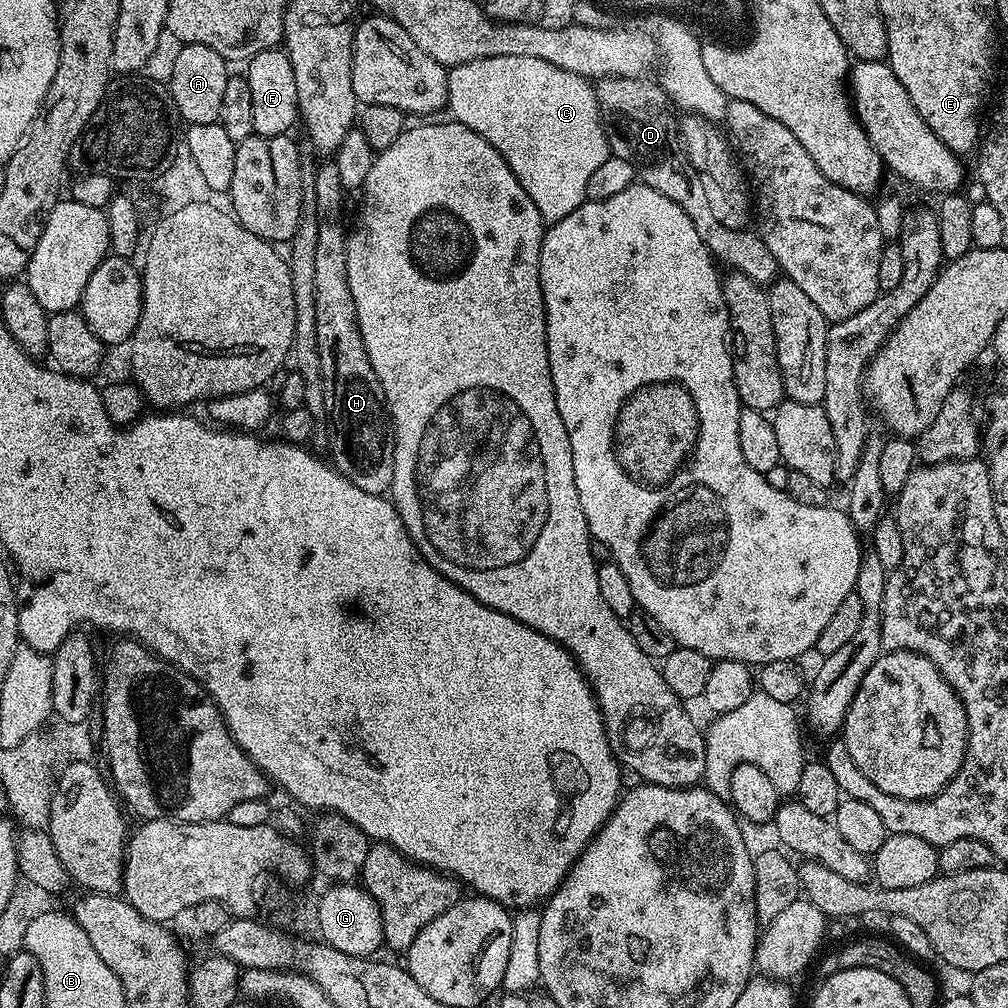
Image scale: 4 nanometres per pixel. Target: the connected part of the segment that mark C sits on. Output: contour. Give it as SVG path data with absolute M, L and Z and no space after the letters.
M487 56L451 65L448 68L446 108L452 111L451 119L455 123L474 130L474 134L486 138L486 142L502 154L504 163L514 170L514 178L518 178L522 190L530 194L530 202L538 206L538 214L548 226L566 218L566 214L585 203L592 175L610 160L595 87L585 77L570 74L570 70L562 70L550 62L542 62L542 58Z

